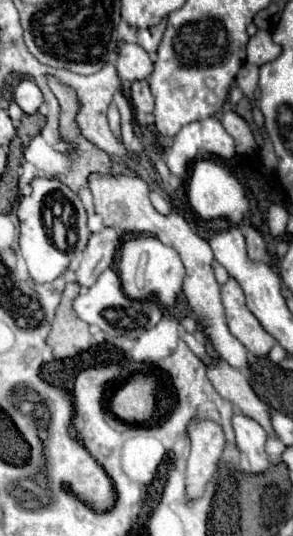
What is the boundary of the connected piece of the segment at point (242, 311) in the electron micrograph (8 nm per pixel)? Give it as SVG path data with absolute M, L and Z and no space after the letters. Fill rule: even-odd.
M229 279L221 287L221 299L223 299L223 305L225 305L225 315L227 315L229 331L253 355L257 355L257 357L269 355L269 351L277 343L277 339L273 335L269 335L261 327L261 323L255 319L255 315L251 315L251 311L247 311L243 289L239 287L239 283L235 283L235 279Z

